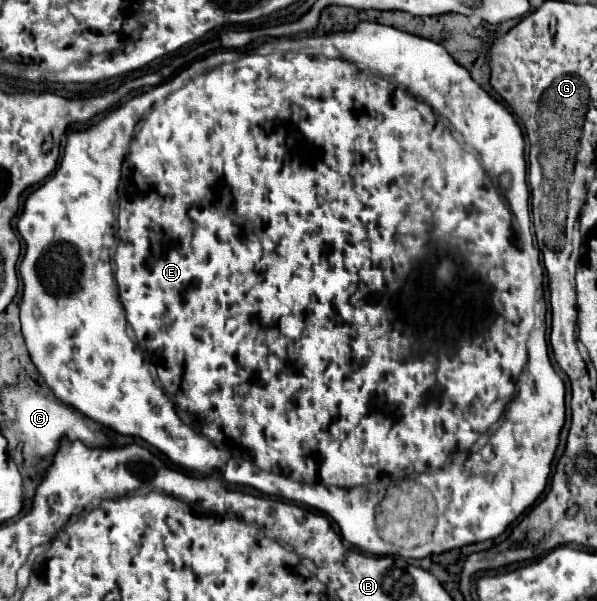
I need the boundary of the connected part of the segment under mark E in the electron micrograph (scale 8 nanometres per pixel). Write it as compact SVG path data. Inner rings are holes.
M360 23L360 25L354 27L354 31L346 31L346 33L334 33L334 35L323 36L311 35L311 38L306 36L291 39L288 37L266 39L262 45L258 45L256 49L251 51L233 49L217 50L208 56L194 60L188 67L185 66L180 72L174 75L172 80L169 79L162 82L140 95L140 97L134 97L134 99L130 99L128 103L124 103L122 107L114 109L108 117L104 117L104 119L102 119L100 123L96 123L94 127L84 129L84 131L74 131L74 133L68 135L68 141L66 141L66 147L64 147L64 157L62 157L60 167L56 169L54 177L50 177L42 187L38 187L38 191L34 191L34 193L26 199L24 211L22 211L22 215L18 217L18 223L16 223L18 233L20 233L22 239L26 241L26 255L24 255L22 263L20 263L20 275L22 275L22 281L24 281L24 293L22 293L22 305L20 305L22 335L24 335L26 347L28 347L28 351L30 351L30 357L32 357L32 361L34 361L38 373L42 375L42 379L46 381L46 385L54 391L54 395L56 395L60 401L64 401L66 405L72 405L72 407L80 409L80 413L84 413L84 415L90 417L92 421L102 423L102 425L114 429L116 433L132 435L132 437L144 439L146 443L150 443L152 447L156 447L158 451L166 455L173 464L180 465L180 467L184 467L184 469L188 469L188 471L196 471L196 473L202 473L202 475L222 473L222 477L226 477L226 483L230 483L230 485L254 487L254 489L258 489L258 491L264 493L264 495L284 497L284 499L288 499L288 501L294 501L294 503L312 507L312 509L316 509L316 511L322 511L322 513L328 515L334 523L338 523L342 537L344 537L350 545L360 547L362 551L366 551L366 553L370 553L370 555L380 555L378 551L380 551L380 549L386 549L386 543L392 543L392 545L390 545L390 555L400 555L400 557L408 557L408 559L424 559L424 557L434 555L434 553L444 553L444 551L458 549L458 547L464 547L464 545L470 545L470 543L480 543L480 541L494 539L494 537L498 537L500 533L504 533L504 531L508 529L508 525L510 525L512 521L516 521L516 519L542 495L542 491L546 489L550 471L552 471L550 465L552 465L552 459L554 459L554 455L556 455L556 449L558 449L558 443L560 443L560 431L562 431L564 419L566 419L566 413L564 413L564 411L566 411L566 409L564 409L566 387L564 387L562 377L554 371L554 367L552 367L552 363L550 363L548 343L546 343L546 325L544 325L544 315L546 315L546 311L544 311L542 297L538 297L538 305L536 305L536 325L534 325L535 314L532 309L534 309L534 301L537 300L537 291L539 290L539 292L543 294L541 287L542 267L539 261L540 252L534 245L534 237L530 228L532 223L528 199L530 199L530 193L528 193L528 185L526 185L524 135L522 135L522 131L520 131L516 119L512 117L512 113L510 113L504 105L500 105L494 97L490 97L490 95L472 79L470 73L468 73L462 65L458 65L458 63L448 55L448 51L446 51L440 43L434 43L434 41L430 41L430 39L422 39L422 37L418 37L418 35L410 35L410 33L398 31L398 29L394 29L394 27L380 25L380 23ZM382 77L388 77L388 79L396 81L396 83L400 83L400 85L406 87L406 89L398 87L396 83L392 83L392 81L388 81L388 79L382 79ZM140 122L142 124L142 129L136 129L136 125ZM126 159L130 159L130 163L132 163L132 167L134 167L134 183L136 183L140 195L134 197L130 203L120 203L117 215L118 251L116 251L116 257L114 257L114 261L116 261L116 281L118 284L116 285L114 275L112 275L110 249L112 249L112 251L116 249L116 237L114 237L114 233L116 233L114 205L116 205L116 199L118 199L118 185L120 185L120 175L123 177ZM424 233L452 233L452 235L456 235L456 237L454 237L456 241L464 241L464 233L480 233L480 235L482 235L482 237L480 237L480 239L482 239L482 249L480 249L480 255L478 255L478 259L476 259L478 263L474 265L474 271L470 271L470 265L462 265L462 271L460 271L460 263L456 265L456 303L454 303L454 301L444 303L444 299L440 297L440 293L426 293L426 247L428 247L428 241L424 241ZM128 323L132 325L132 329L134 329L134 333L136 333L136 339L138 339L138 345L142 347L142 351L150 355L150 359L152 359L152 363L154 363L154 367L156 367L156 371L158 371L158 379L160 379L160 383L162 383L164 389L154 381L154 377L150 375L148 365L144 363L144 357L142 357L140 347L138 347L138 345L130 339L130 335L126 333L126 325L128 325ZM164 391L178 403L178 407L180 407L182 411L186 411L186 413L194 419L194 423L200 427L200 431L202 431L208 439L202 437L202 433L198 433L198 431L192 429L190 425L184 425L184 423L180 421L180 417L178 417L178 413L176 413L174 401L172 401ZM504 411L506 411L504 423L490 435L488 443L478 451L478 453L480 453L480 459L478 459L478 457L474 459L474 457L470 455L470 457L466 459L466 463L462 463L462 471L460 471L460 477L462 477L460 481L462 481L462 485L456 485L456 463L450 463L450 465L446 465L446 463L450 461L452 455L470 449L470 447L478 441L478 437L480 437L484 431L488 431L488 427L494 425L494 423L502 417ZM212 441L214 441L214 443L226 443L236 455L240 453L240 455L248 457L254 465L252 465L248 459L242 459L242 463L238 463L238 469L240 469L240 471L238 471L238 469L234 467L236 463L230 463L230 457L232 457L232 455L230 455L228 451L222 451L222 449L218 449L216 445L212 445ZM436 465L446 465L446 467L434 471ZM256 471L276 473L276 477L280 475L280 479L282 479L284 483L280 481L280 485L278 485L278 483L270 485L270 481L268 481L266 477L262 477L260 473L256 473ZM412 473L426 473L426 475L430 477L430 491L432 491L432 493L430 493L424 485L420 485L418 481L414 481L414 479L404 479L404 481L392 485L392 487L388 489L388 493L386 493L386 485L378 483L380 479L384 479L384 477L380 477L380 475L390 475L390 479L396 479L396 477L406 477L406 475L412 475Z

